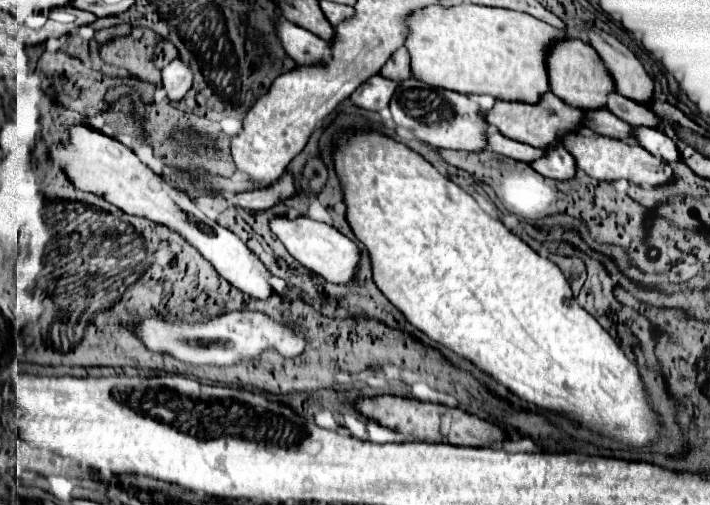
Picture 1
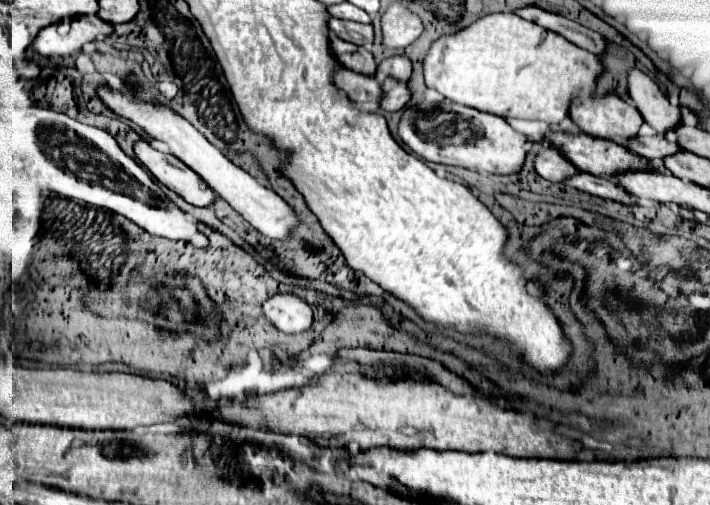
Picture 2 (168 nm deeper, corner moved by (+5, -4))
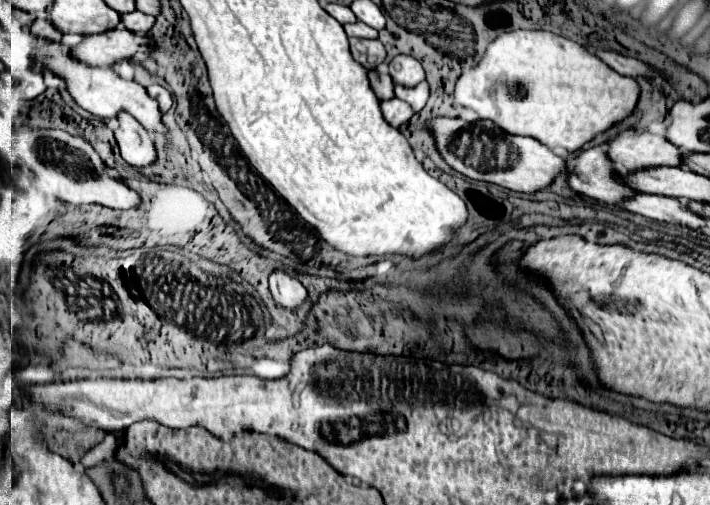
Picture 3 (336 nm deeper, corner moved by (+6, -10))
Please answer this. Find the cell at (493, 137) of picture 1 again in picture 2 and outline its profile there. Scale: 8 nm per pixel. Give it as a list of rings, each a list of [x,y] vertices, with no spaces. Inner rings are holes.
[[[543,148],[543,152],[537,152],[533,158],[533,168],[535,172],[551,182],[561,182],[563,178],[575,174],[575,166],[571,166],[557,150]]]

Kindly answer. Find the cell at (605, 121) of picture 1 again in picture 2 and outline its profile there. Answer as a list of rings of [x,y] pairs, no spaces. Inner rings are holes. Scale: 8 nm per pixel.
[[[633,136],[627,140],[625,148],[633,154],[639,154],[647,160],[651,160],[653,164],[661,164],[661,158],[667,156],[667,154],[675,154],[679,152],[681,148],[665,138],[659,138],[659,136]]]

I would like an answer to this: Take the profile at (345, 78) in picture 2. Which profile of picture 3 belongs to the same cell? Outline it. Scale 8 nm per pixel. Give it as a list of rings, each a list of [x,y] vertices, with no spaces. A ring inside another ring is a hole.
[[[398,98],[396,100],[386,100],[380,106],[382,106],[382,114],[384,114],[386,122],[394,128],[402,128],[414,116],[414,110],[410,108],[410,104],[406,104]]]

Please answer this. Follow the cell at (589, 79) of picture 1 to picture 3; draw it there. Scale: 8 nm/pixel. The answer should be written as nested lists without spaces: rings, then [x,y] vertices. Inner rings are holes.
[[[626,130],[608,142],[608,156],[620,172],[638,172],[656,166],[684,166],[684,154],[664,136],[650,132],[636,136],[634,130]]]

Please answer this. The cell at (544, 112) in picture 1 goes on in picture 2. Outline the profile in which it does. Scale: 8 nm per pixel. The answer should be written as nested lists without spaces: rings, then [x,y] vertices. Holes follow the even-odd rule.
[[[547,128],[543,142],[559,150],[577,170],[585,170],[595,176],[611,176],[617,170],[631,168],[633,164],[639,166],[639,160],[625,146],[611,140],[593,138],[583,132],[577,134]]]

